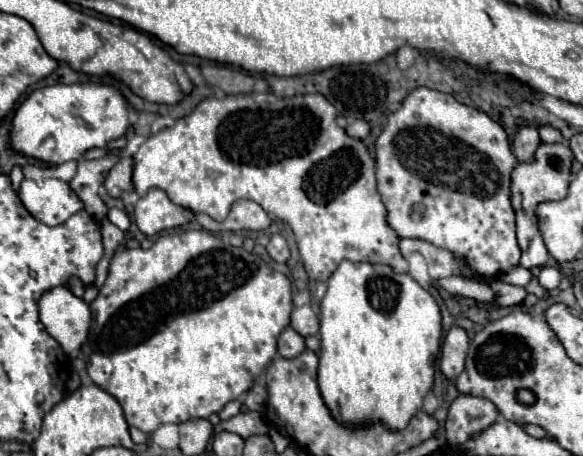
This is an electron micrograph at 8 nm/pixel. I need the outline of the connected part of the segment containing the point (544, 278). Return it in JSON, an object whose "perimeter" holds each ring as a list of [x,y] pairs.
{"perimeter":[[[544,265],[538,275],[538,281],[546,291],[554,291],[558,287],[560,279],[562,279],[562,275],[560,275],[558,267],[554,267],[554,265]]]}

